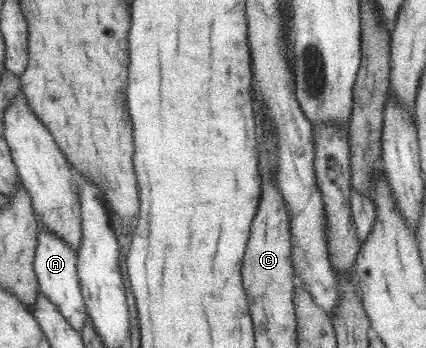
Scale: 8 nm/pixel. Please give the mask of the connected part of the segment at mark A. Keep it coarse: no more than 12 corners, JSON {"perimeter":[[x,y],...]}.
{"perimeter":[[39,227],[38,291],[80,332],[88,319],[76,252]]}

